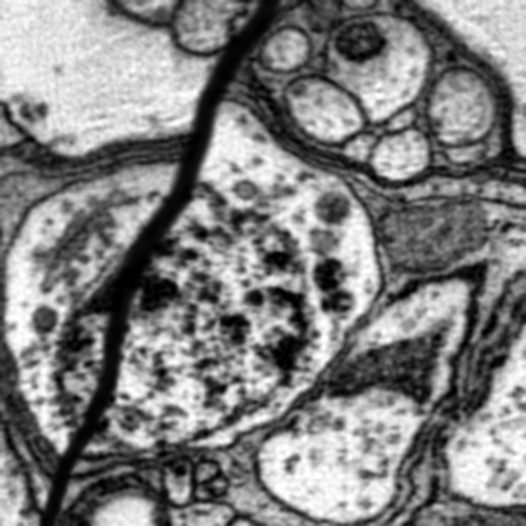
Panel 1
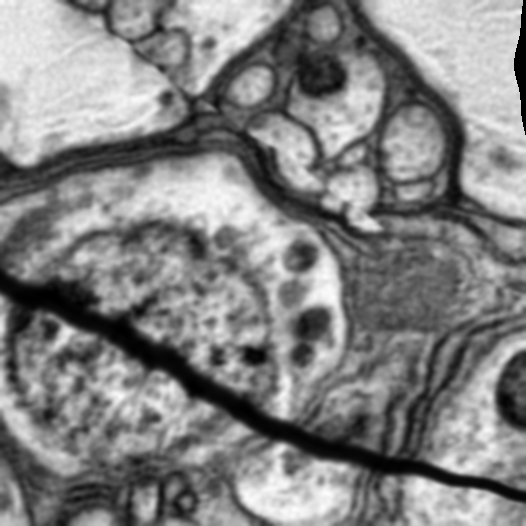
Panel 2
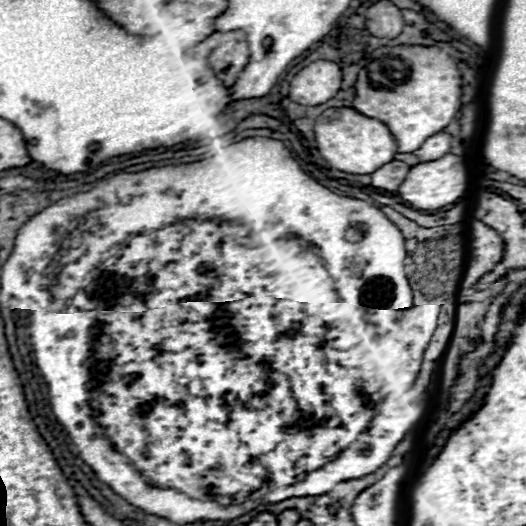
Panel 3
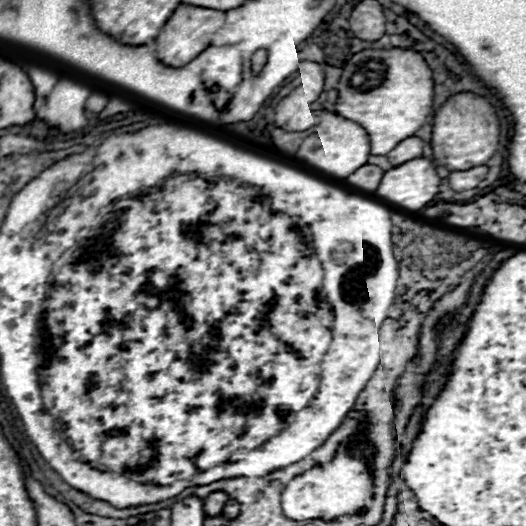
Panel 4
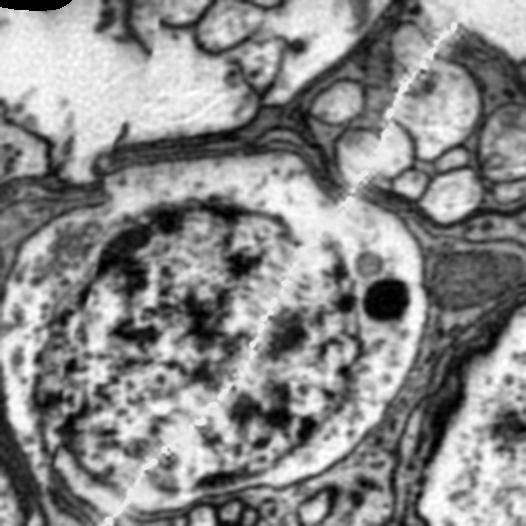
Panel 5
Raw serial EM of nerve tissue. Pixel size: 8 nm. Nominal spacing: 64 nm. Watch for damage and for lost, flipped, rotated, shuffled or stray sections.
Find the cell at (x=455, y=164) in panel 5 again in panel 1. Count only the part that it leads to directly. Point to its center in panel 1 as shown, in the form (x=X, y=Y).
(x=404, y=120)

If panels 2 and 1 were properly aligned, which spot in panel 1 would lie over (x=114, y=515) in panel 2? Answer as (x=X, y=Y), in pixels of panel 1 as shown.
(x=147, y=504)

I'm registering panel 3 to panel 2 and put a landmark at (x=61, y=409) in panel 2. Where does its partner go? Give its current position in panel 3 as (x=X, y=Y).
(x=159, y=450)

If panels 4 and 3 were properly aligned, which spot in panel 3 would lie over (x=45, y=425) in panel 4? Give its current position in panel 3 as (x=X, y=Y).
(x=99, y=451)

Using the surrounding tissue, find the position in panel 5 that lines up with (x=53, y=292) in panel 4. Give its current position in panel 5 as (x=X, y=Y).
(x=60, y=332)

